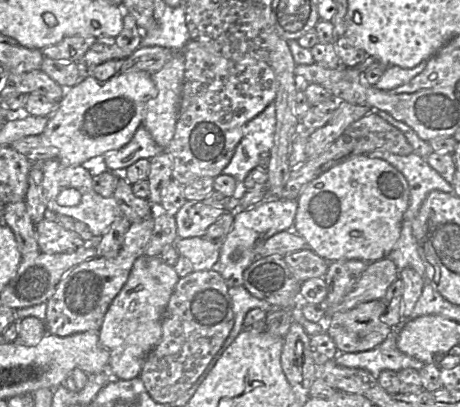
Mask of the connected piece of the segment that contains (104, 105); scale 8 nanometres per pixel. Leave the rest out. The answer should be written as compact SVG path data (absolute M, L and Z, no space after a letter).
M146 71L118 73L106 81L96 76L81 80L65 89L42 133L43 139L58 149L58 161L66 167L79 166L129 143L135 131L143 125L147 102L157 96L152 74Z

